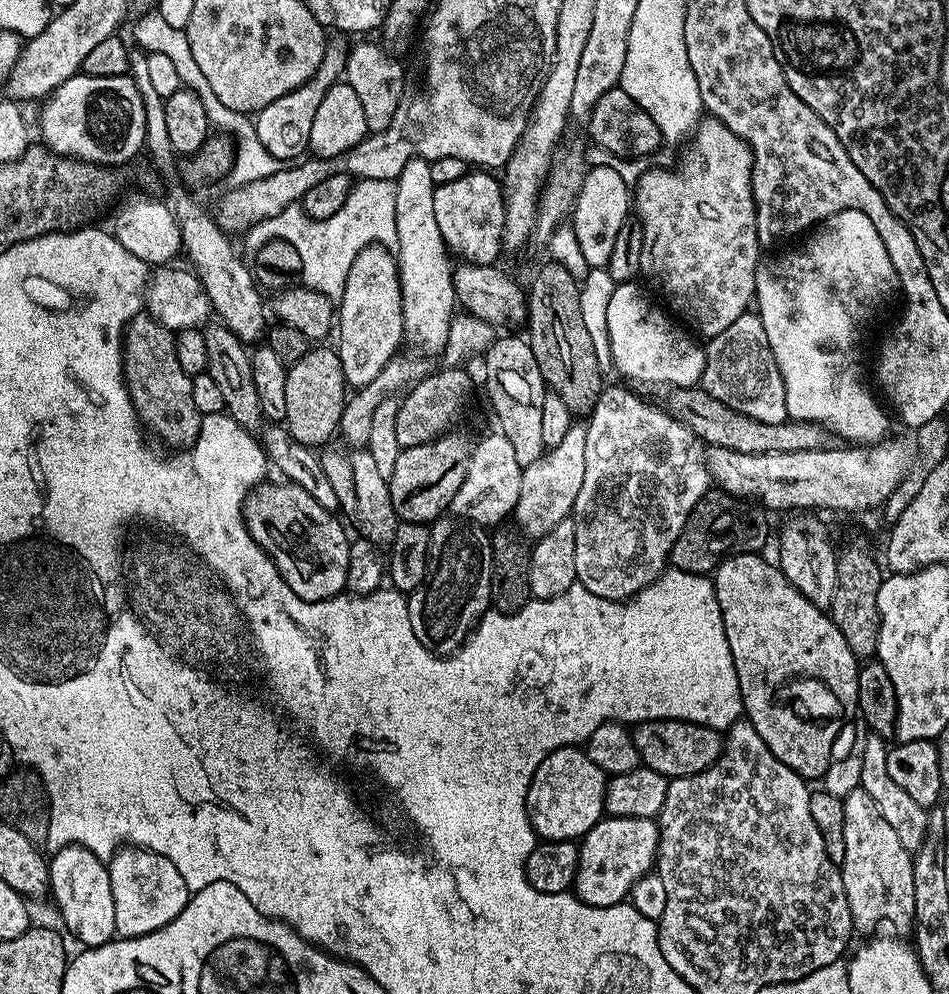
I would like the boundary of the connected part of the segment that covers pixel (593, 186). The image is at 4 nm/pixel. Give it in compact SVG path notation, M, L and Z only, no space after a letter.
M600 164L597 168L589 167L584 173L584 181L580 192L576 195L576 205L572 207L570 225L577 236L577 244L589 269L607 269L610 258L614 254L614 242L618 238L618 230L630 220L630 184L616 168L608 164Z

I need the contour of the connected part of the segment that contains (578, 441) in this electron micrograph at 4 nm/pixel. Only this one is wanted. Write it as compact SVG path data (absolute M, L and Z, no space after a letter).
M574 422L566 430L566 438L558 446L547 449L538 462L523 465L522 490L518 490L518 502L514 521L525 532L525 537L539 538L550 534L558 522L569 519L572 515L574 498L582 487L582 478L586 475L586 427Z

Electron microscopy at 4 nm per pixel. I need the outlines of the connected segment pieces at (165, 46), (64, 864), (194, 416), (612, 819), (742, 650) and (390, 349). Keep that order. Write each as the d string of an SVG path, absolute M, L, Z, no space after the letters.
M151 14L151 16L142 17L137 22L132 36L136 39L135 47L137 49L143 50L145 53L166 54L166 58L170 58L170 62L174 62L174 70L178 70L181 85L185 88L191 88L193 92L198 94L198 98L202 98L202 106L206 106L208 123L215 131L216 128L220 131L217 133L228 134L224 132L233 132L236 135L234 159L230 169L230 177L232 176L233 180L231 183L239 186L260 179L262 169L256 165L256 160L265 159L266 153L262 142L258 142L256 137L255 123L245 113L230 110L226 106L222 106L222 102L218 102L218 98L214 98L214 90L210 90L210 85L206 83L206 77L202 74L202 70L198 70L198 62L194 62L194 54L190 54L187 31L175 29L164 18L157 14Z
M71 844L65 848L57 849L51 855L48 860L48 887L51 899L56 899L56 908L60 911L65 926L81 940L81 945L84 948L97 948L113 940L116 936L114 894L110 890L110 874L107 863L80 844Z
M135 316L124 329L124 381L141 425L172 450L187 450L198 438L202 419L194 406L192 377L178 366L174 333L154 317Z
M605 815L579 841L575 896L590 906L625 903L632 895L632 887L653 871L659 845L660 826L655 819Z
M754 552L729 554L716 565L714 583L718 606L722 610L722 626L730 642L734 670L738 674L743 715L762 734L762 742L770 746L774 758L786 762L790 770L809 782L819 781L834 759L832 747L848 719L858 712L858 658L846 646L842 630L825 609L814 606L784 577L775 563L763 560Z
M369 246L361 250L358 258L354 258L354 266L350 266L350 274L346 274L346 286L338 302L338 336L339 332L338 351L344 379L353 389L374 382L374 378L382 374L382 366L386 366L386 362L390 362L390 358L401 351L400 343L403 345L406 337L400 293L400 270L395 255L387 247Z

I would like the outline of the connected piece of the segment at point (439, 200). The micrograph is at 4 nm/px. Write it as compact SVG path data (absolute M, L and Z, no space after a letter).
M468 170L464 176L438 185L434 190L434 218L438 218L438 230L442 230L442 238L453 257L470 264L495 265L504 248L504 223L506 222L506 206L504 205L504 189L501 181L496 180L491 171Z

